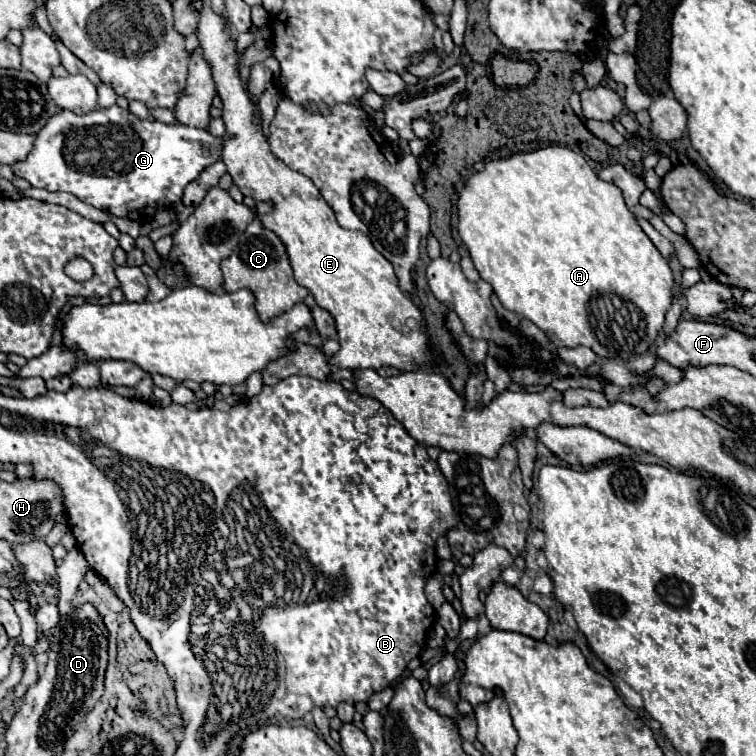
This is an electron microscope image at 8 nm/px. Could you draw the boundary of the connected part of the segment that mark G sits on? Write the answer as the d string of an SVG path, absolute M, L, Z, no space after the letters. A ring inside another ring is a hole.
M112 105L108 109L94 109L86 115L60 109L56 115L52 115L52 119L48 119L42 131L36 133L34 147L28 157L10 167L16 177L26 179L32 187L42 187L46 191L66 191L80 201L108 213L110 217L126 217L138 223L148 223L158 211L180 203L184 187L198 179L198 175L214 161L220 161L220 155L222 139L212 137L206 129L188 127L182 123L166 125L160 121L138 119L128 109Z

